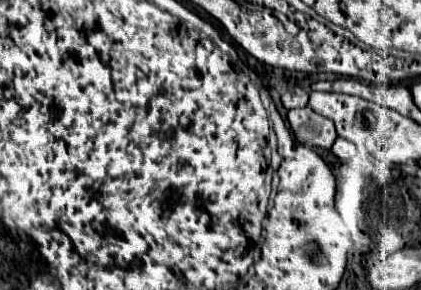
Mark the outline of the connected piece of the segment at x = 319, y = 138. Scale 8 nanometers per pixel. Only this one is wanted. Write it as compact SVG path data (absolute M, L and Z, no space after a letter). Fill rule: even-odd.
M291 109L287 113L287 121L291 125L291 131L295 139L309 147L321 147L331 149L331 145L337 139L333 121L317 115L313 109Z

